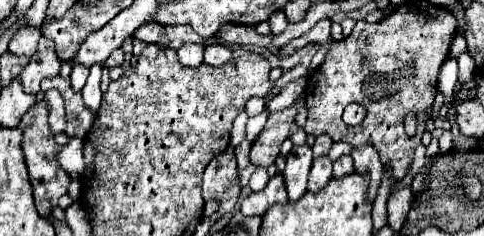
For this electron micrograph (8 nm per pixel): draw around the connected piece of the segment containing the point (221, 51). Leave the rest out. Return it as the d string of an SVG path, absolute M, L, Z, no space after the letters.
M207 45L205 47L205 63L213 65L213 67L219 67L219 65L223 65L223 63L229 61L231 53L233 51L227 45Z

